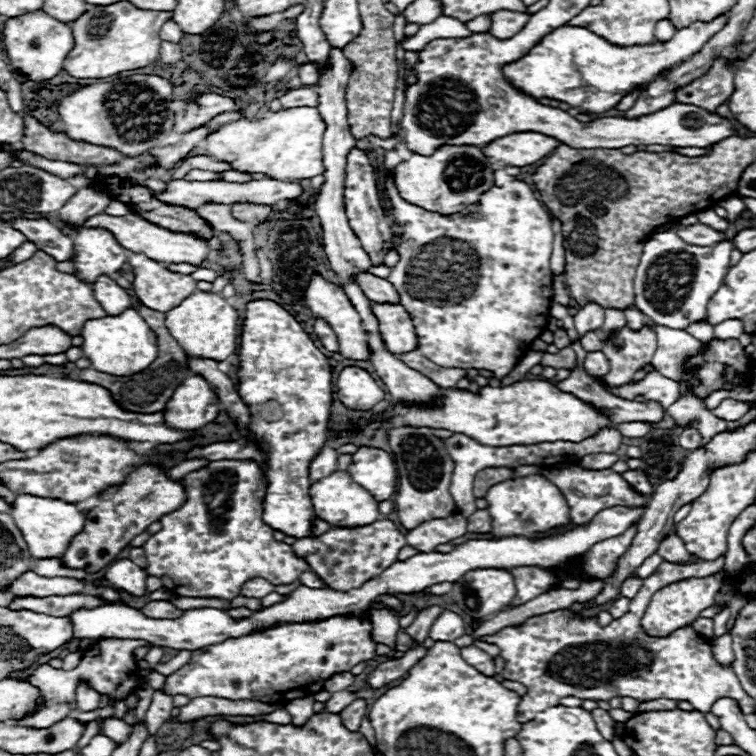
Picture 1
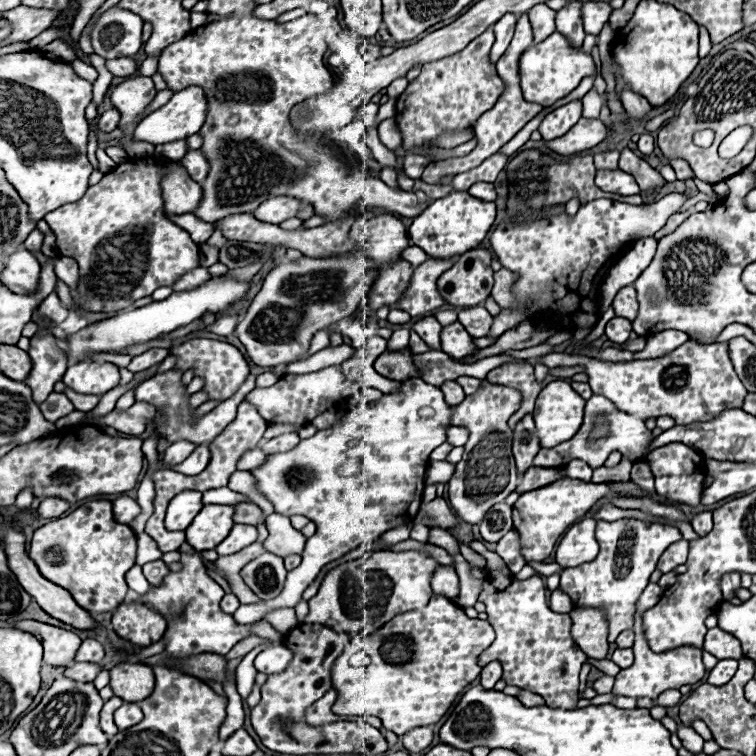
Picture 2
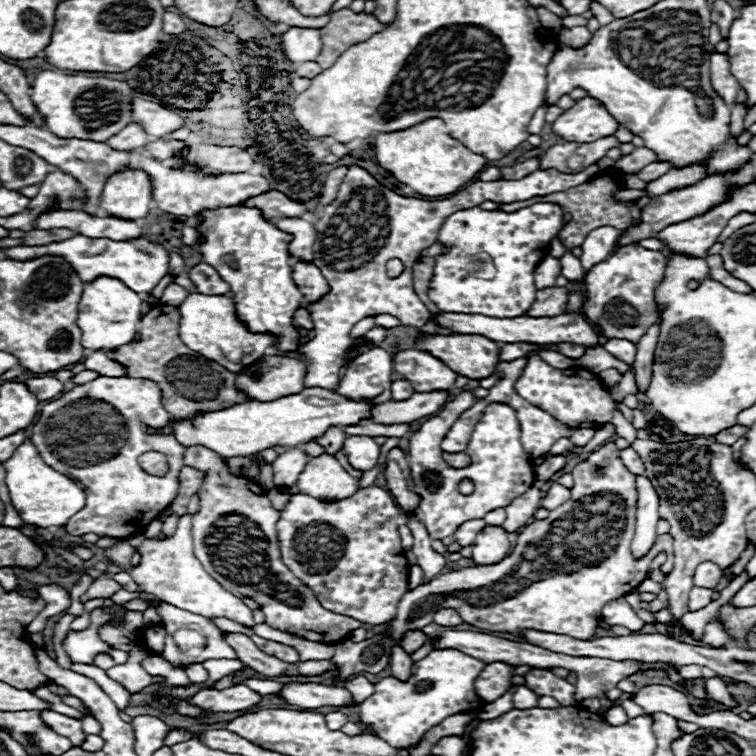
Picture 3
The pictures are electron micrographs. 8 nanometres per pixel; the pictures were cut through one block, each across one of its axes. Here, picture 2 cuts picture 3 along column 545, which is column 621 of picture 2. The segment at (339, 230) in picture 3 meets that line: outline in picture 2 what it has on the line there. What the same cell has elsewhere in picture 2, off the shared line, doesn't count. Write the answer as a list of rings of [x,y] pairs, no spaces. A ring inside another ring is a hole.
[[[620,168],[618,170],[598,170],[596,186],[600,190],[612,192],[612,194],[622,194],[622,196],[640,194],[640,188],[638,188],[636,180],[630,174],[622,172]]]

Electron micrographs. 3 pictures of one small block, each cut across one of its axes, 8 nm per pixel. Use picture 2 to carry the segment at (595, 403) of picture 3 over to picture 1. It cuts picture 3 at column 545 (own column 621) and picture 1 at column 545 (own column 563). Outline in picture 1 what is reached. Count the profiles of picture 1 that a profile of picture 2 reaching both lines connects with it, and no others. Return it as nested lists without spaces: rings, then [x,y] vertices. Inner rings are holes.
[[[562,348],[558,354],[544,354],[542,356],[542,366],[552,366],[552,368],[568,368],[572,370],[576,362],[576,354],[572,348]]]

